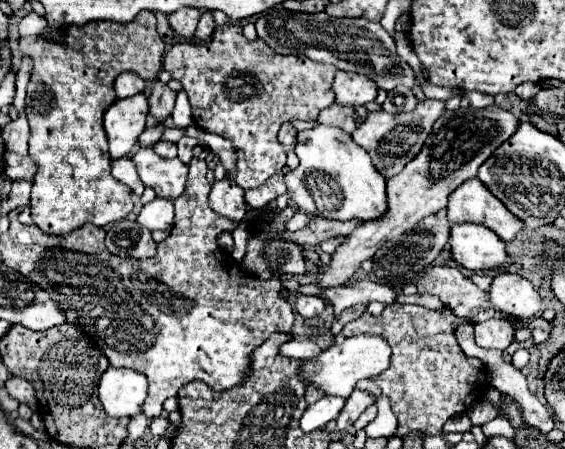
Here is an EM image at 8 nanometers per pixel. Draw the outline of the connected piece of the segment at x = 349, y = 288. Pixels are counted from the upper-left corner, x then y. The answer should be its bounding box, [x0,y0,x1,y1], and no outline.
[295,280,395,318]

